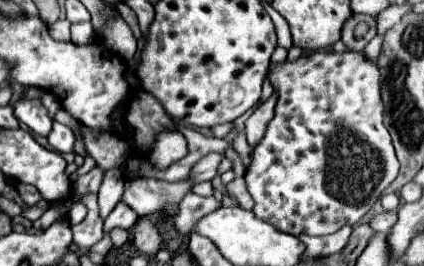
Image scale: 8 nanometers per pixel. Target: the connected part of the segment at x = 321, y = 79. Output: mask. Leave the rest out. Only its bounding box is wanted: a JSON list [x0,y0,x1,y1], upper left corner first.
[244,49,398,235]

